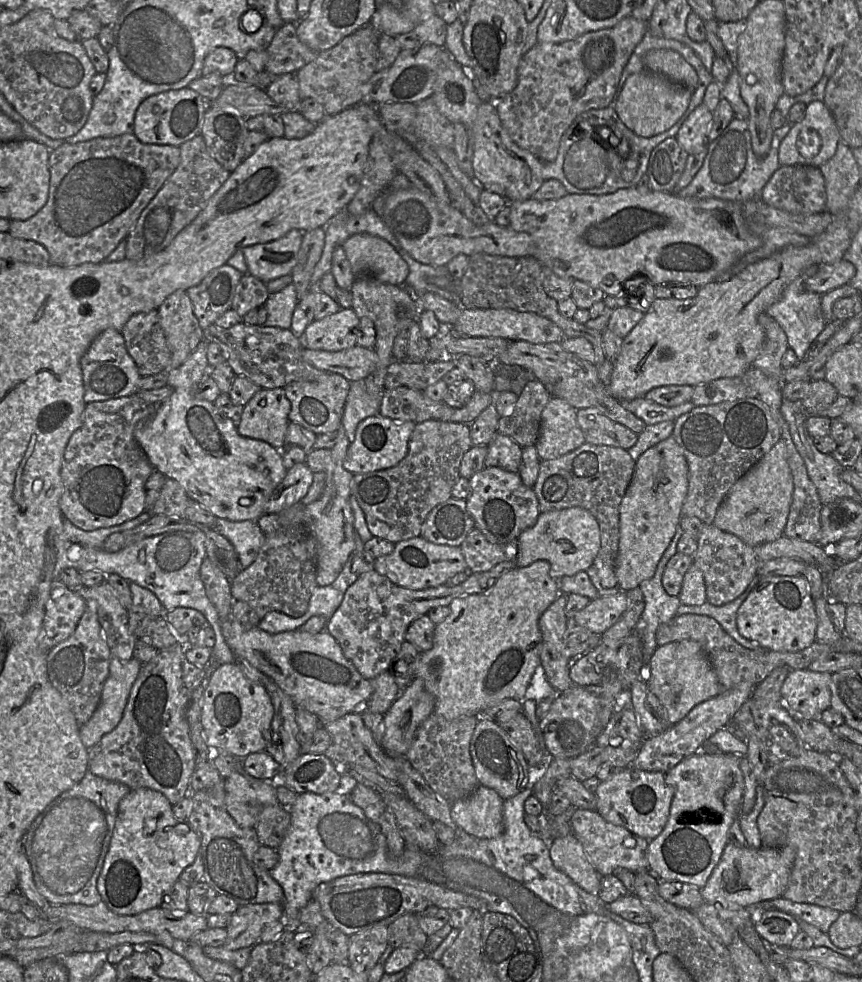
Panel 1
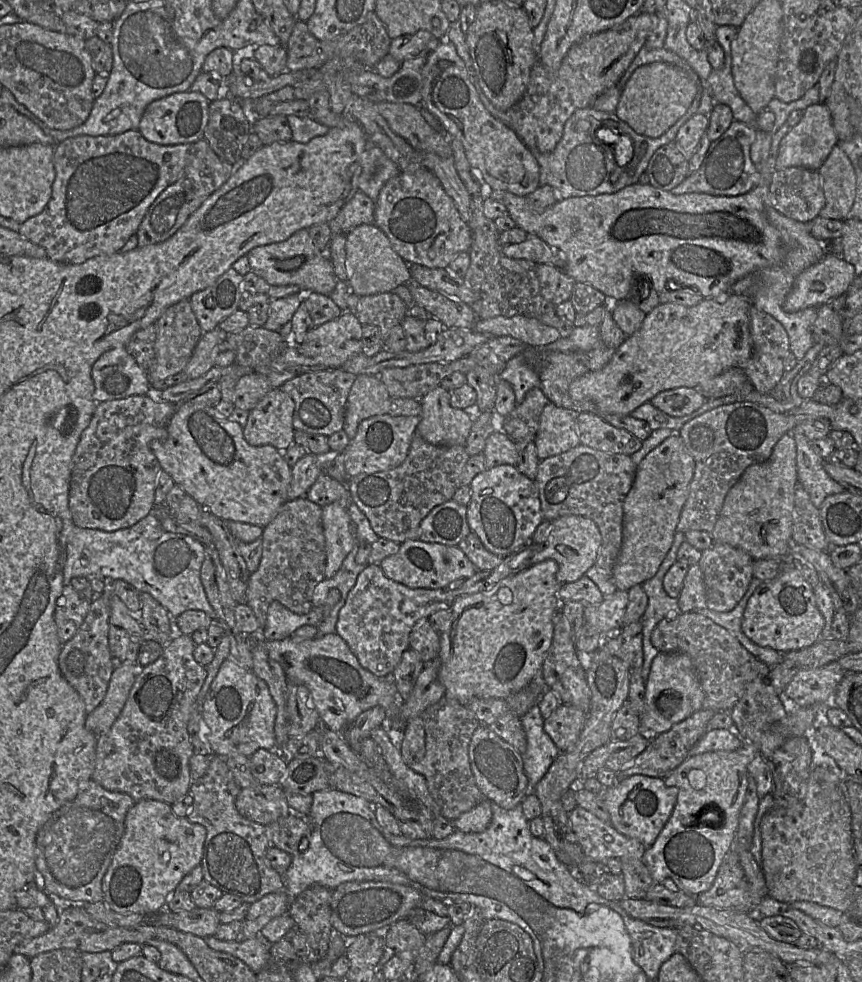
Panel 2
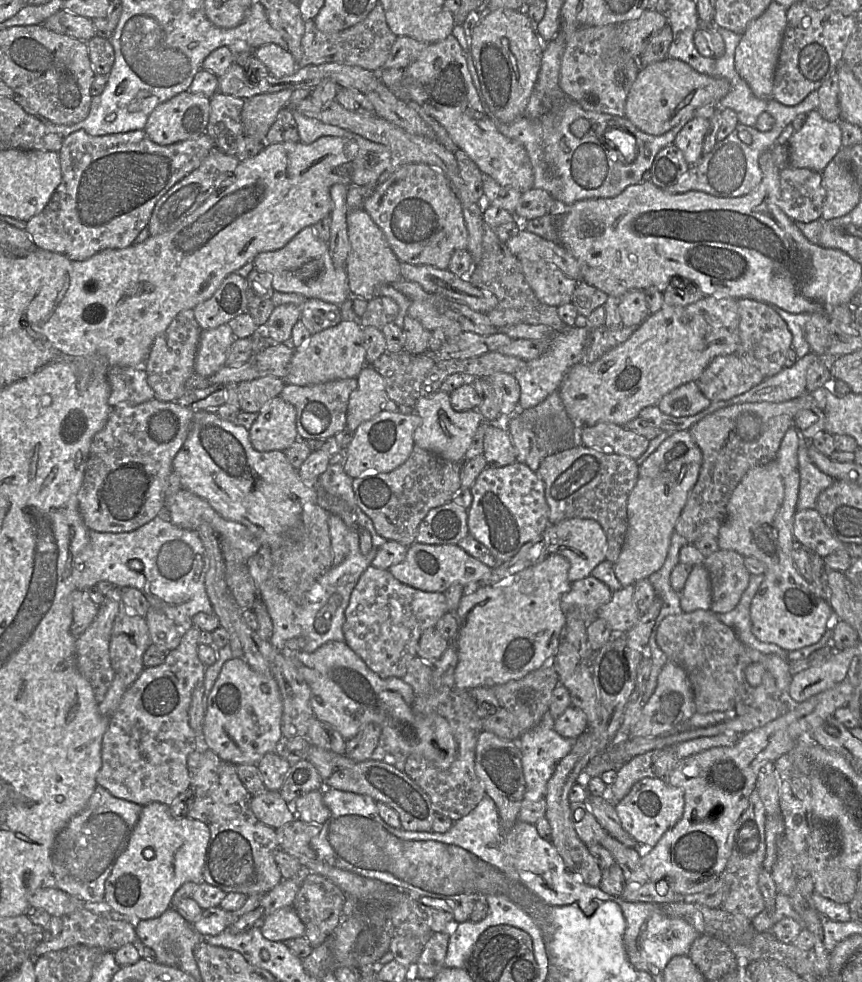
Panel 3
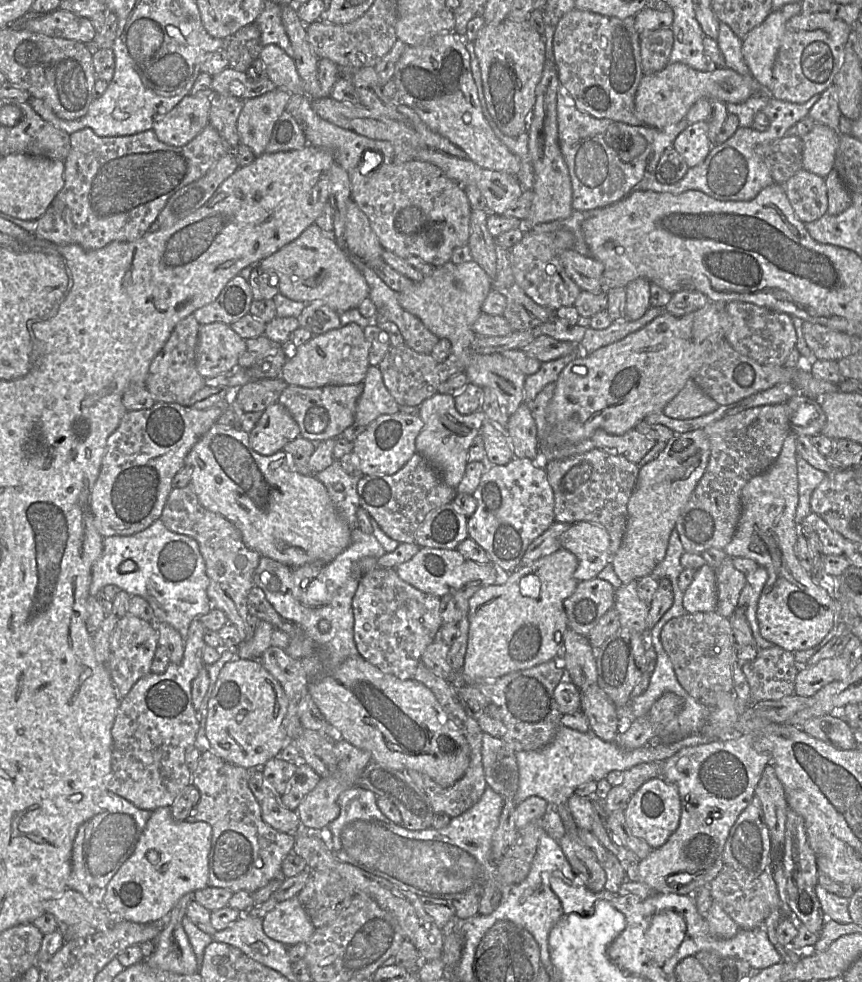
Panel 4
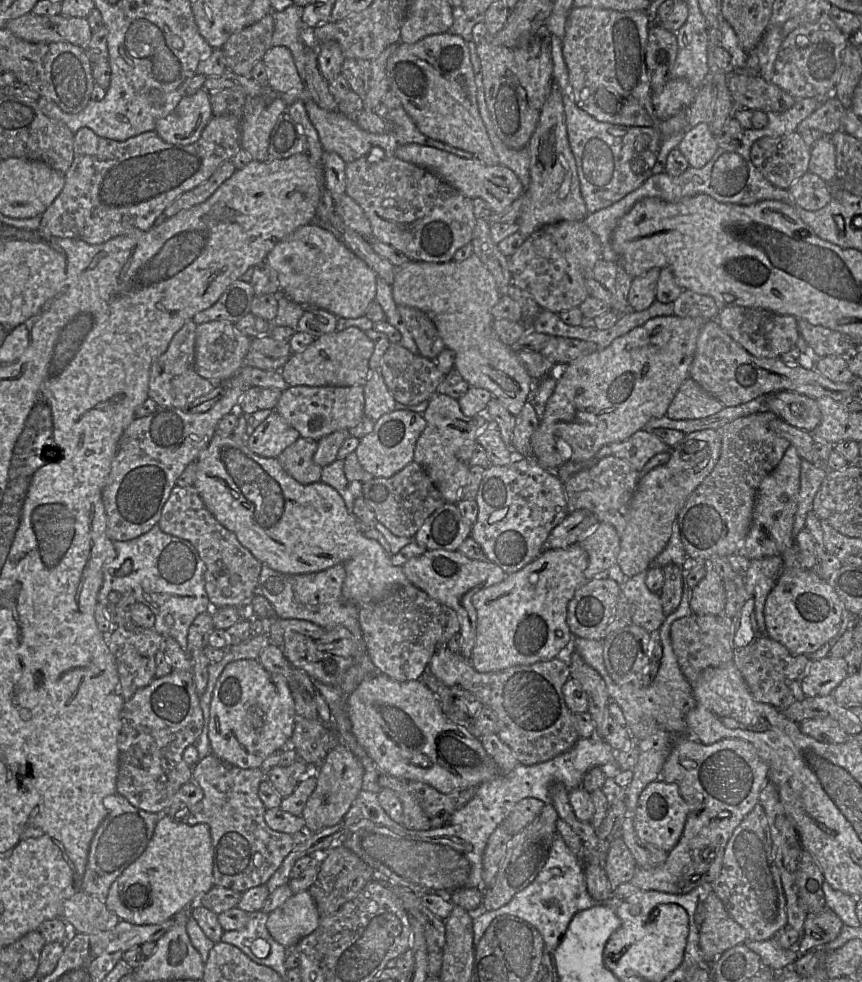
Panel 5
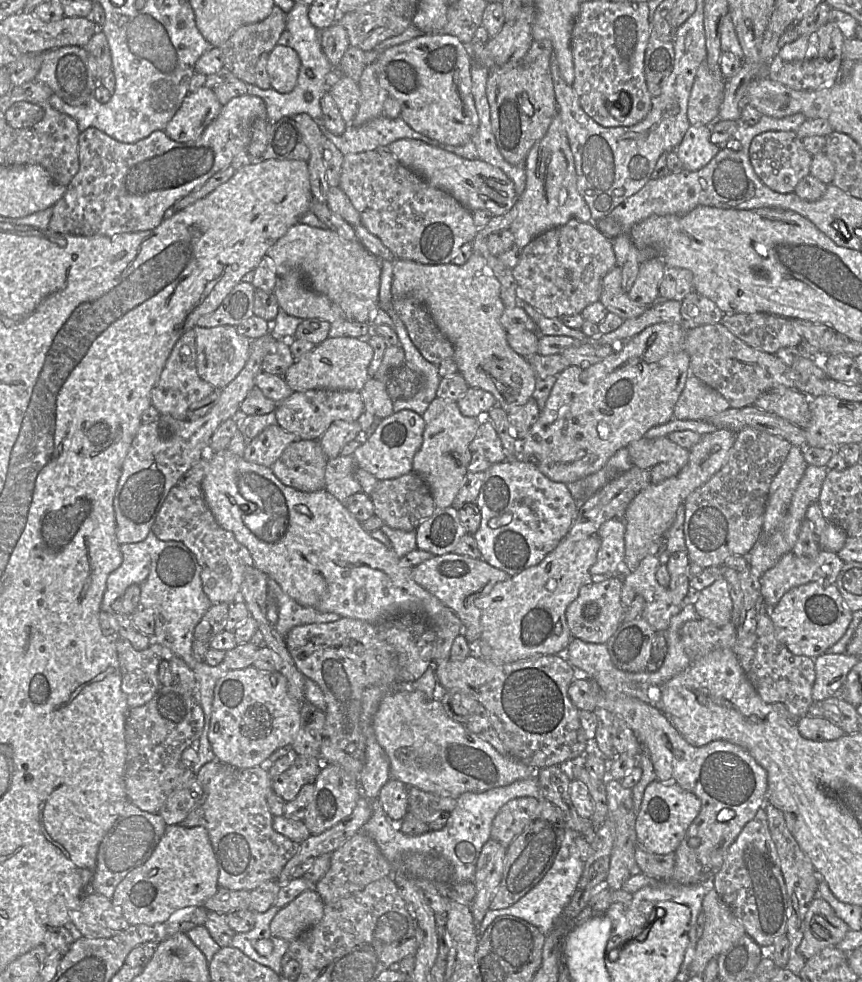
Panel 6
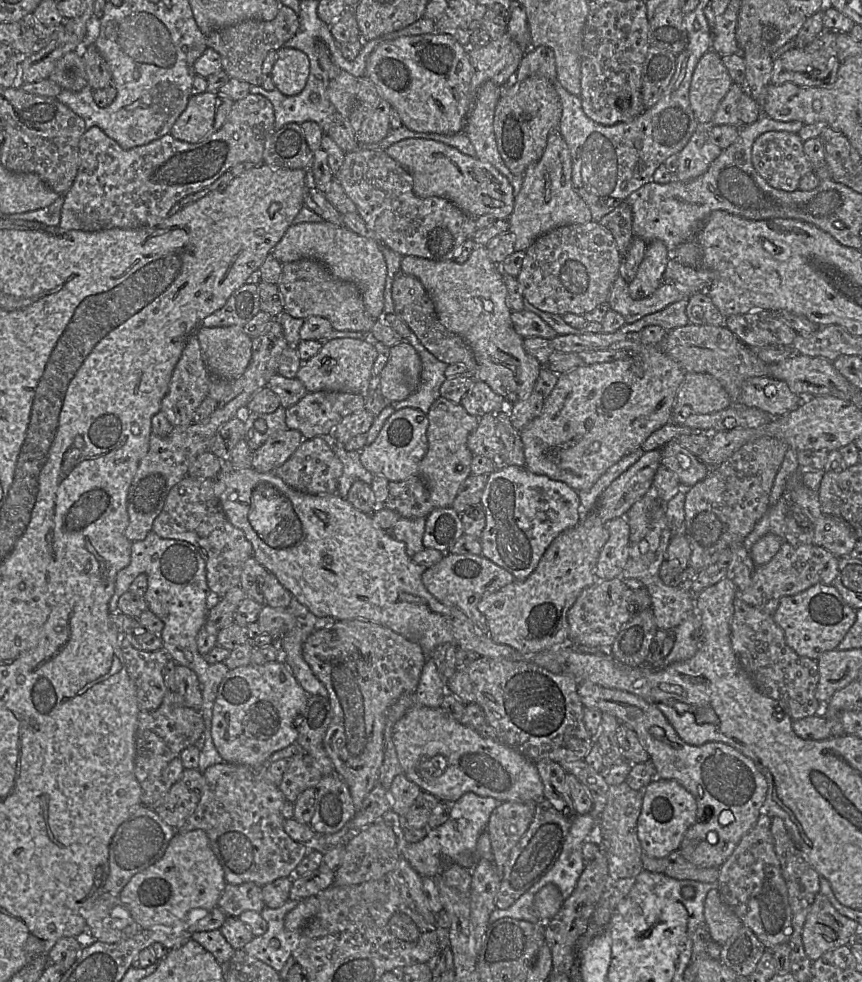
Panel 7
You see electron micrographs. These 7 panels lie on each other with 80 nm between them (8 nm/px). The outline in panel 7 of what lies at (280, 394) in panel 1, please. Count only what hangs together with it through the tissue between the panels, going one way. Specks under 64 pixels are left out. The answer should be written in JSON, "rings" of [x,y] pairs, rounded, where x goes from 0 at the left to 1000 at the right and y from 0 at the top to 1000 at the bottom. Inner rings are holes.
{"rings":[[[329,438],[316,442],[299,457],[292,460],[292,477],[300,482],[318,481],[329,473],[355,448],[345,438]]]}

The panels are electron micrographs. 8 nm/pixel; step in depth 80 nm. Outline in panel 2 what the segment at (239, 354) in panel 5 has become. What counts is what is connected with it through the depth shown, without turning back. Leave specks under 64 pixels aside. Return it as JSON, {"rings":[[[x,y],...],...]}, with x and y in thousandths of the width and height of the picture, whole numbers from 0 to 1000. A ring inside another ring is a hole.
{"rings":[[[253,333],[234,340],[220,367],[212,377],[212,380],[216,381],[219,387],[235,383],[248,374],[246,368],[247,354],[261,346],[262,340]]]}

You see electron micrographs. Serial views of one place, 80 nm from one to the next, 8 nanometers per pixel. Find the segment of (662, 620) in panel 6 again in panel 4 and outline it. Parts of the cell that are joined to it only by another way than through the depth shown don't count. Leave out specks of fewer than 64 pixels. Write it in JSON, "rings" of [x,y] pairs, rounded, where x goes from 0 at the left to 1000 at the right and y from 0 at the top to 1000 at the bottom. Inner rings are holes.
{"rings":[[[739,591],[722,595],[713,601],[712,619],[717,623],[720,638],[739,644],[749,642],[753,615],[740,608]]]}

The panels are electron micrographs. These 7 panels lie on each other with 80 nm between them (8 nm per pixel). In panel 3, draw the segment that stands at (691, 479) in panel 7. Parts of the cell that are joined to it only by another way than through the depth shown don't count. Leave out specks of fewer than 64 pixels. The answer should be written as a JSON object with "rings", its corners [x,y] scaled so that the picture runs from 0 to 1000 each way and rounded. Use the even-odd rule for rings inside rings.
{"rings":[[[696,430],[674,437],[674,451],[703,461],[741,466],[752,456],[754,448],[723,434]]]}

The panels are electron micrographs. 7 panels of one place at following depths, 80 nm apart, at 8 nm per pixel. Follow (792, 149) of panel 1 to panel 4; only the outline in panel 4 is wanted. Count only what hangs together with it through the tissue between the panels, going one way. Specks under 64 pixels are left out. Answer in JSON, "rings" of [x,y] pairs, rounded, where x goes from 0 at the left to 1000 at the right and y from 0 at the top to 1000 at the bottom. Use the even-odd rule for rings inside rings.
{"rings":[[[945,125],[941,133],[929,141],[932,172],[957,181],[968,171],[972,143],[971,132]]]}

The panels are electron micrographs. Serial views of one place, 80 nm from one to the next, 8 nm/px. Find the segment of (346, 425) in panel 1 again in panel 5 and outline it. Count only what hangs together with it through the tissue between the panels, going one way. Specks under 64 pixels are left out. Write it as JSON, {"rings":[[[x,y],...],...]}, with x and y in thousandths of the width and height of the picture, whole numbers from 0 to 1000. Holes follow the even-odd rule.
{"rings":[[[429,377],[422,393],[422,424],[436,430],[447,422],[459,418],[459,408],[454,402],[440,377]]]}

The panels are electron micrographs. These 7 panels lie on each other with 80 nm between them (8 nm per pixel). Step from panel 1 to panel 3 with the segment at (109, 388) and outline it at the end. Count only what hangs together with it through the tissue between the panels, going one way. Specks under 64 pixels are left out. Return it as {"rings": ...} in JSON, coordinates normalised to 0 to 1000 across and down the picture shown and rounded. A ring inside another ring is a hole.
{"rings":[[[132,373],[126,376],[124,386],[128,392],[125,408],[129,414],[159,412],[180,404],[167,375]]]}

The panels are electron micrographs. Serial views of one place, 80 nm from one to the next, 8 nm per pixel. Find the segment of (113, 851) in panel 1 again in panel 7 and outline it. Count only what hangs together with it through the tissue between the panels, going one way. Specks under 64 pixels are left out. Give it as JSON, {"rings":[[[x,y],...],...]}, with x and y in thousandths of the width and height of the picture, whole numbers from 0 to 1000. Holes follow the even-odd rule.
{"rings":[[[237,845],[205,847],[186,876],[158,889],[138,909],[138,915],[165,946],[183,946],[194,950],[213,950],[220,943],[252,924],[262,902],[259,884],[246,867]]]}

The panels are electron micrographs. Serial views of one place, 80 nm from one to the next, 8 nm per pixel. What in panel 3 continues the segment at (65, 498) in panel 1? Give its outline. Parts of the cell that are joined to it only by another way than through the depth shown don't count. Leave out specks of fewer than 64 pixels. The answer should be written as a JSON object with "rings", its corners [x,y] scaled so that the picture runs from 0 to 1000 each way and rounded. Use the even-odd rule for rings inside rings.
{"rings":[[[181,405],[159,412],[130,414],[123,433],[106,451],[96,493],[90,501],[92,519],[103,540],[151,542],[171,534],[191,518],[193,489],[201,481],[201,467],[217,446],[225,421],[211,409]]]}

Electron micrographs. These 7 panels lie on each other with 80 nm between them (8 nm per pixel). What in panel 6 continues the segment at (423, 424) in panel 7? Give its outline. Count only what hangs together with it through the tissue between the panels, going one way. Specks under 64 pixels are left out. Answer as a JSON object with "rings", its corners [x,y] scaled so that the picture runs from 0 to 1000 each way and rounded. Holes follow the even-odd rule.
{"rings":[[[466,418],[444,427],[435,439],[412,458],[416,476],[439,490],[458,488],[479,480],[479,467],[491,451],[493,429],[477,418]]]}

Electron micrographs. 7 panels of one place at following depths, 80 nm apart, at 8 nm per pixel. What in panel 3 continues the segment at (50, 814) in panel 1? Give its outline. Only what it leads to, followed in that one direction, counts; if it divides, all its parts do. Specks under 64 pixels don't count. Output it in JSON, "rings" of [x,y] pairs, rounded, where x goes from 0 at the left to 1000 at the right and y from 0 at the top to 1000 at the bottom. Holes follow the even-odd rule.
{"rings":[[[113,799],[100,822],[85,831],[65,852],[59,870],[61,902],[97,916],[104,924],[118,922],[122,913],[122,897],[137,874],[146,866],[165,823],[166,821],[155,817],[132,812],[122,802]]]}

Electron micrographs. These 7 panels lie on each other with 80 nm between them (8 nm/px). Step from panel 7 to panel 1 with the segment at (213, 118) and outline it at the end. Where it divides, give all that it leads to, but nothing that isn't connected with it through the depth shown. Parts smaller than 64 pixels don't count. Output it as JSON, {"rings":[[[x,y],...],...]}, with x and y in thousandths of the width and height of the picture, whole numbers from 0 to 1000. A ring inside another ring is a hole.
{"rings":[[[220,89],[176,97],[158,112],[154,136],[167,147],[209,149],[233,136],[240,109],[241,104]]]}

